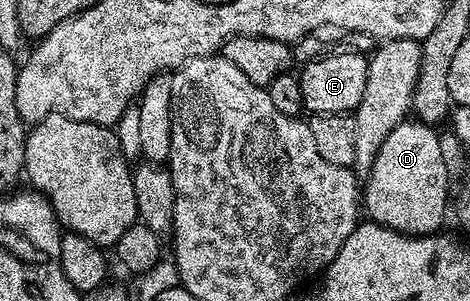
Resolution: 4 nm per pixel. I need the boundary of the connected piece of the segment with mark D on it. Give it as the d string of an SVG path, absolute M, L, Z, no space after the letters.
M405 119L378 147L378 155L374 159L374 167L366 174L362 185L362 209L377 225L405 233L411 237L428 237L431 233L441 232L444 212L450 209L450 193L448 197L448 176L450 170L446 159L442 159L441 148L438 147L437 130L431 125L415 119Z

